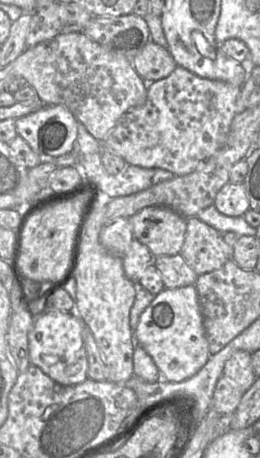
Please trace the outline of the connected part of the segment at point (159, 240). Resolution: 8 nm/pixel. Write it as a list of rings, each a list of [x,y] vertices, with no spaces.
[[[150,206],[129,217],[134,239],[144,244],[154,257],[180,252],[185,240],[187,218],[164,206]]]

